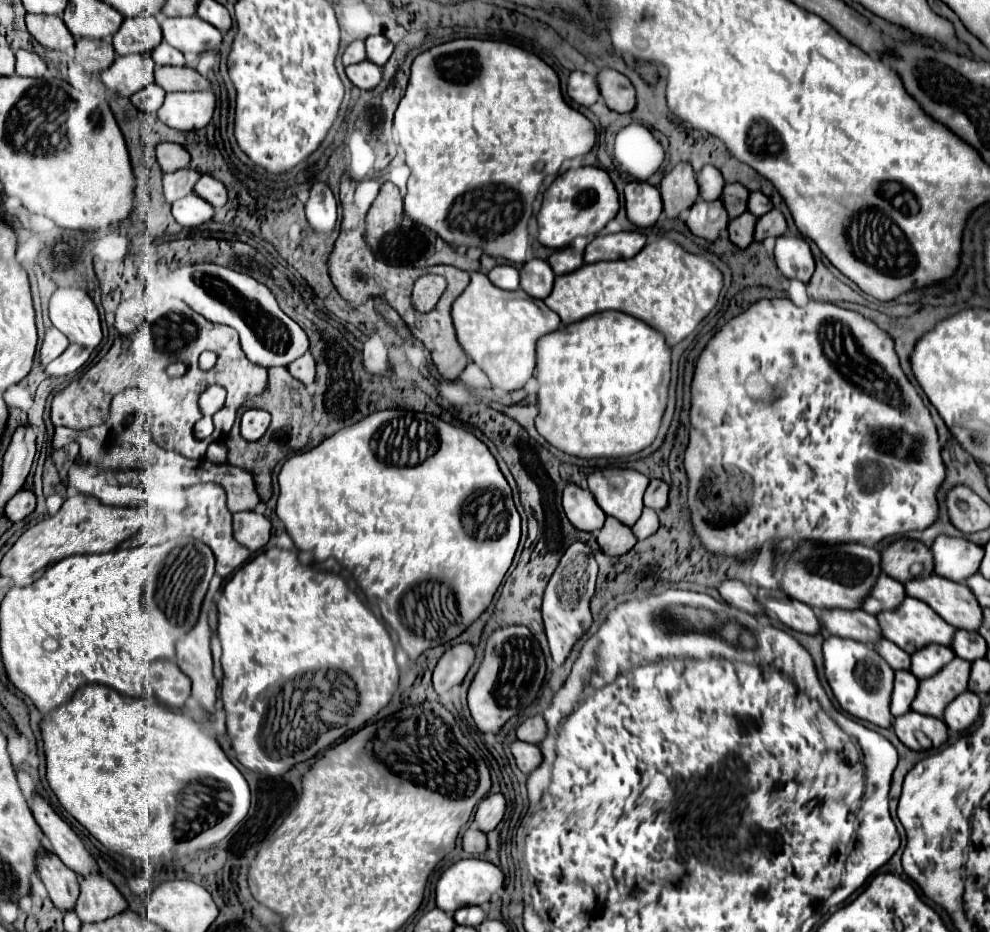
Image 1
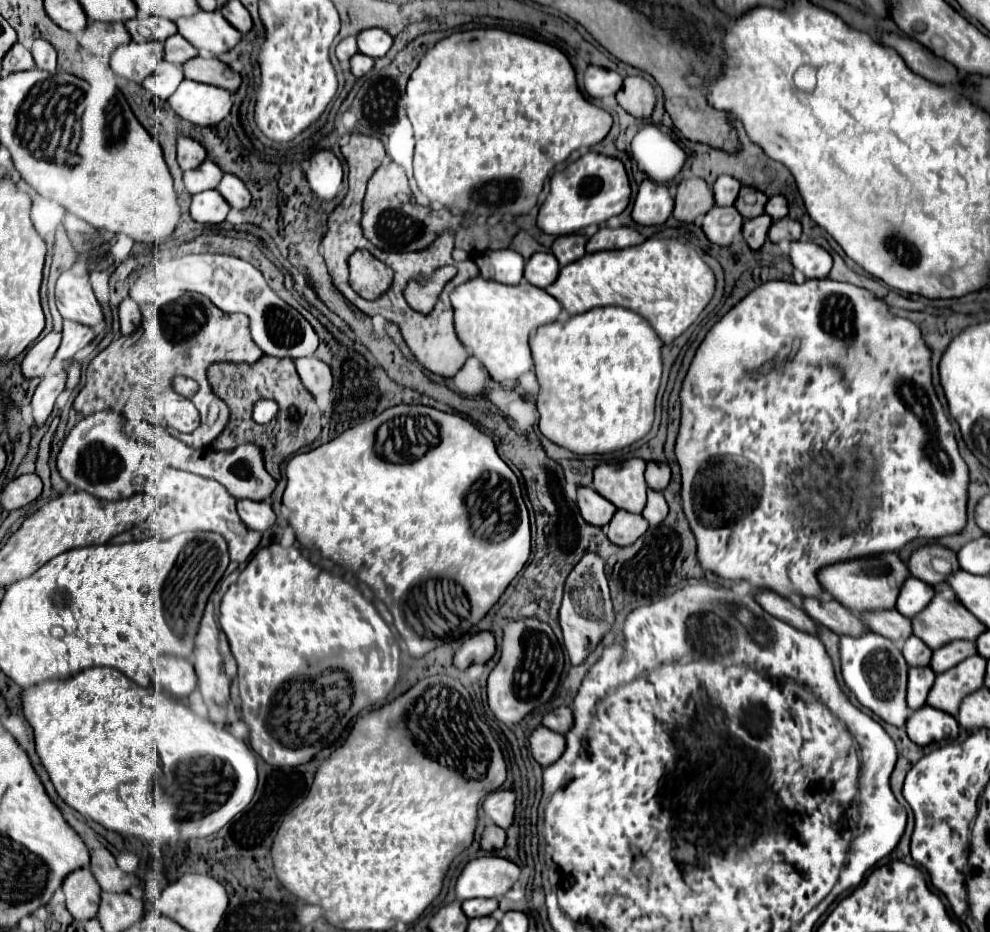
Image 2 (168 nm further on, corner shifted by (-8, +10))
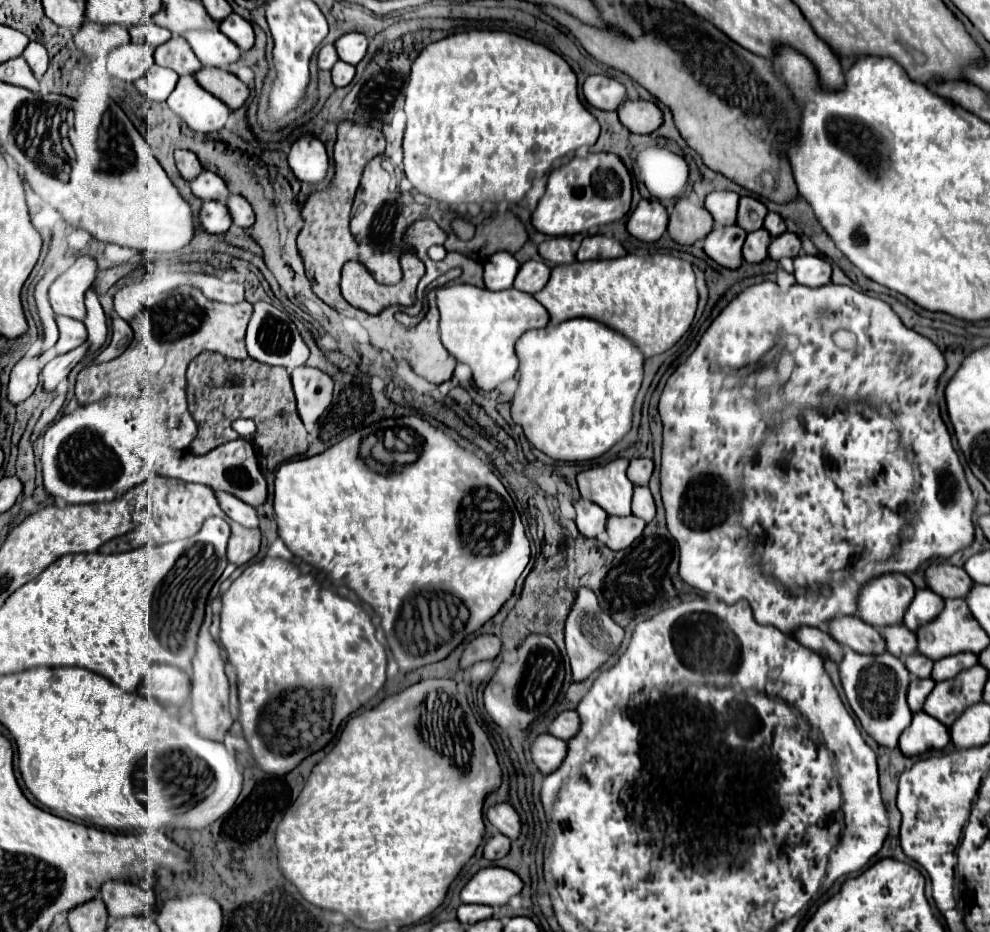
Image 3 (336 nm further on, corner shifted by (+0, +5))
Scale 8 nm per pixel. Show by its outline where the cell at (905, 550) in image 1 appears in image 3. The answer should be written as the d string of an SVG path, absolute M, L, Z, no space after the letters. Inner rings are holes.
M939 562L925 570L925 584L941 598L963 598L973 586L973 580L963 568L949 562Z

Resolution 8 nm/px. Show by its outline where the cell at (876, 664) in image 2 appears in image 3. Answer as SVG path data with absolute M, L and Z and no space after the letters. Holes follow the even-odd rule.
M843 648L843 658L839 662L839 676L843 682L849 706L861 720L861 726L869 736L873 736L881 746L895 748L901 732L911 724L911 710L907 706L905 694L909 686L909 672L901 658L891 652L883 654L859 654L851 648Z

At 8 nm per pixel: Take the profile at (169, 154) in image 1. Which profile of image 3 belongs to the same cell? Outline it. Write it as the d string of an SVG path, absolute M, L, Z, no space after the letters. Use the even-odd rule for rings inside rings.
M177 150L175 152L175 164L177 164L177 170L181 172L181 176L189 182L193 180L195 176L199 176L203 172L197 156L189 150Z

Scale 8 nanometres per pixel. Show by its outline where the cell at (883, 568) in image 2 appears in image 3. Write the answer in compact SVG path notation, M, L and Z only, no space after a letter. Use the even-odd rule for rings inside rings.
M885 574L861 586L857 616L871 626L901 624L905 606L915 596L915 586L905 574Z

